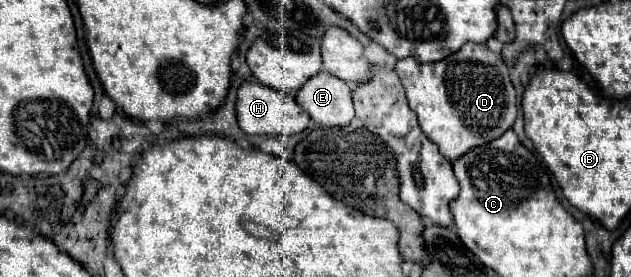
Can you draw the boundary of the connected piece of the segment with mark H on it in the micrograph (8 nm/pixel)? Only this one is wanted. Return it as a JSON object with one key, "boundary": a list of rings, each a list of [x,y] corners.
{"boundary":[[[242,83],[236,99],[236,117],[242,131],[250,135],[296,135],[308,127],[308,113],[296,105],[294,97],[286,91],[270,89],[260,83]]]}

